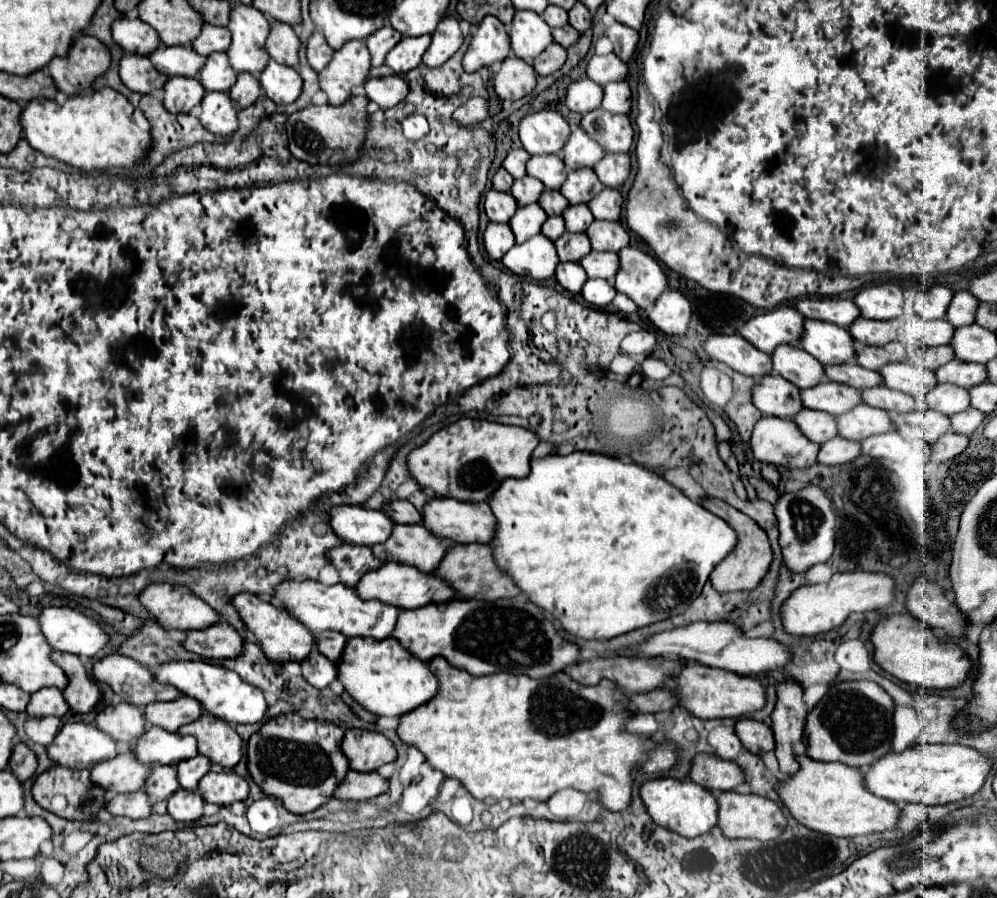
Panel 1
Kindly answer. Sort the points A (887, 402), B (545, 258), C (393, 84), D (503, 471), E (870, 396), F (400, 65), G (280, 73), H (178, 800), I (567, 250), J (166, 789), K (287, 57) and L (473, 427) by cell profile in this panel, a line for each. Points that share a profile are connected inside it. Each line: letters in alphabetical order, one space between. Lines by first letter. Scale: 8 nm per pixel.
A E
B
C
D L
F
G
H
I
J
K

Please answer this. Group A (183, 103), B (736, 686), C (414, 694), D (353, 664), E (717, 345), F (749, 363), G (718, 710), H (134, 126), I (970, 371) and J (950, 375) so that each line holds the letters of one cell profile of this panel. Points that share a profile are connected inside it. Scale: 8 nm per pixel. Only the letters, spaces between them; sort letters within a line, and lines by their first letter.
A
B G
C D
E F
H
I J

